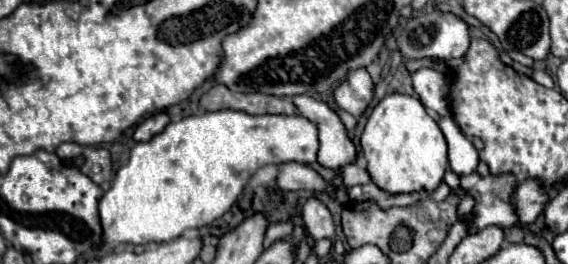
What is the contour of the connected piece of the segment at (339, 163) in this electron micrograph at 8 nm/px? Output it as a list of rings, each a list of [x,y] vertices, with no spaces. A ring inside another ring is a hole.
[[[294,95],[292,103],[298,107],[302,117],[318,123],[320,129],[318,163],[322,167],[338,169],[356,161],[356,149],[348,139],[340,117],[324,101],[312,95]]]

